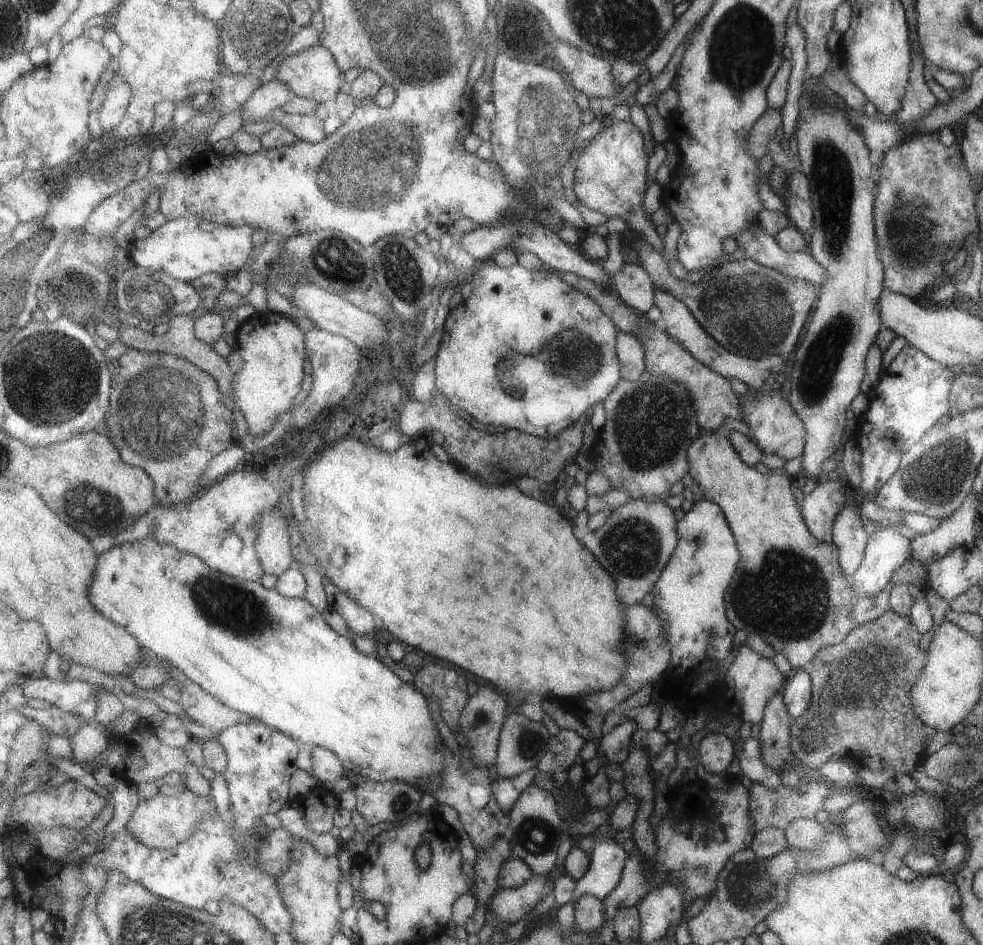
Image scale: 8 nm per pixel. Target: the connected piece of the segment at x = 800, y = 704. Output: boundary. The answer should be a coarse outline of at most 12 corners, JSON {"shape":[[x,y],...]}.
{"shape":[[806,668],[785,679],[781,693],[788,714],[801,717],[812,702]]}

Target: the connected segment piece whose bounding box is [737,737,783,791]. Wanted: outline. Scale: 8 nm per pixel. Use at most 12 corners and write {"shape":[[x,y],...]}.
{"shape":[[752,737],[742,742],[737,760],[742,776],[771,791],[781,776],[764,767],[760,744]]}

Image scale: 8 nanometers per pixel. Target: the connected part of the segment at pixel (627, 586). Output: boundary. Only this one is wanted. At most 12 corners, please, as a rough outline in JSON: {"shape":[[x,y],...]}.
{"shape":[[633,499],[582,544],[626,607],[676,549],[678,512]]}

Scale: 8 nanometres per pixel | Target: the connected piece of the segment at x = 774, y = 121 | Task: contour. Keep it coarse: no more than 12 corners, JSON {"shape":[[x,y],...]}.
{"shape":[[768,108],[747,135],[747,151],[759,161],[779,134],[780,109]]}

